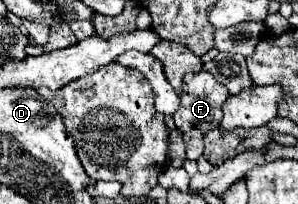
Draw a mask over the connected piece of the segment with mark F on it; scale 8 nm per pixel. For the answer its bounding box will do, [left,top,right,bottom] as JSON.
[174,72,230,134]

